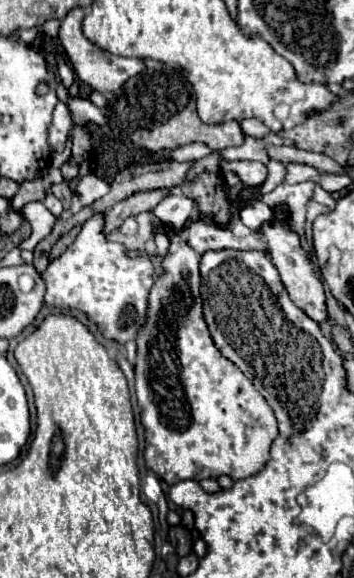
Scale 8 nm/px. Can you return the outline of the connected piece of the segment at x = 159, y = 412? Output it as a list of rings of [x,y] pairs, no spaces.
[[[171,233],[169,237],[171,237],[171,247],[163,259],[165,271],[155,279],[155,285],[149,295],[147,325],[141,329],[141,333],[137,337],[135,379],[137,379],[137,401],[139,401],[139,409],[141,409],[141,423],[145,429],[145,463],[169,485],[175,485],[185,479],[193,479],[193,481],[201,481],[207,477],[215,479],[219,475],[229,475],[231,479],[243,479],[249,475],[257,475],[257,471],[261,471],[261,467],[265,467],[265,463],[269,461],[269,447],[271,447],[273,439],[277,437],[277,419],[273,419],[273,411],[269,411],[269,405],[259,395],[259,391],[253,387],[253,383],[249,383],[249,379],[241,371],[237,371],[237,367],[233,367],[233,363],[229,363],[229,359],[225,359],[217,351],[217,347],[213,347],[213,339],[209,339],[209,331],[207,331],[205,319],[201,315],[201,311],[203,311],[201,293],[199,293],[199,259],[201,259],[201,255],[197,251],[193,251],[189,245],[185,245],[177,233]]]

